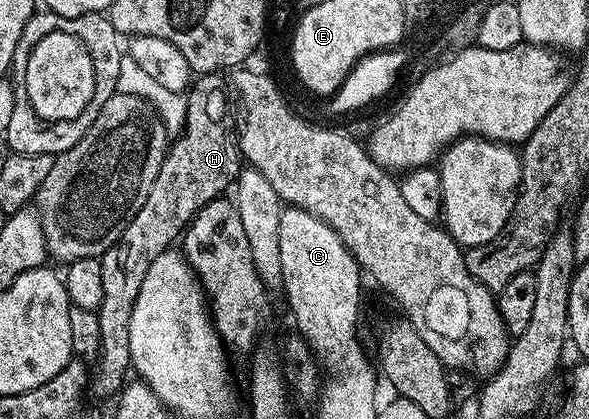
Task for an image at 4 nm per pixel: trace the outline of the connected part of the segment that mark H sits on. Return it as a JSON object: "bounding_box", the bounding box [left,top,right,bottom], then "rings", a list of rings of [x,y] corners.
{"bounding_box":[89,72,241,399],"rings":[[[205,72],[194,77],[187,97],[187,113],[183,123],[183,131],[174,137],[167,149],[167,156],[161,162],[161,170],[157,170],[157,182],[153,182],[153,190],[149,190],[149,198],[145,198],[145,206],[141,206],[137,218],[129,222],[125,234],[101,257],[101,279],[103,279],[103,295],[99,307],[101,322],[101,350],[93,375],[89,380],[89,392],[97,399],[106,396],[114,397],[124,387],[129,373],[132,371],[131,355],[129,354],[129,321],[133,318],[133,306],[137,302],[137,294],[141,291],[141,282],[145,282],[145,274],[149,274],[149,266],[161,258],[172,247],[171,244],[180,239],[187,230],[187,225],[194,220],[196,214],[206,204],[222,197],[227,188],[230,189],[239,179],[241,171],[241,153],[239,150],[239,134],[237,120],[227,113],[227,88],[223,85],[224,77],[218,72]]]}

